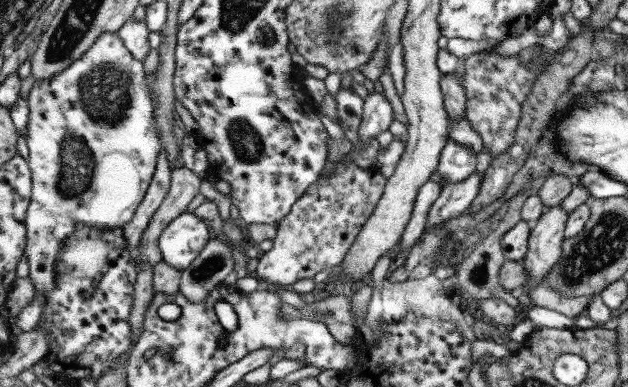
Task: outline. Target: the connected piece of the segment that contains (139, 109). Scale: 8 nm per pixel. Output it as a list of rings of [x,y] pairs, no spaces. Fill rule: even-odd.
[[[116,33],[104,34],[94,47],[68,70],[54,78],[38,80],[29,95],[30,123],[27,142],[29,164],[33,170],[34,194],[29,210],[30,276],[38,288],[36,299],[18,316],[17,325],[24,332],[39,326],[48,294],[58,288],[61,257],[66,240],[83,226],[96,230],[125,230],[146,200],[162,153],[161,132],[156,118],[156,104],[144,62],[138,60]]]

